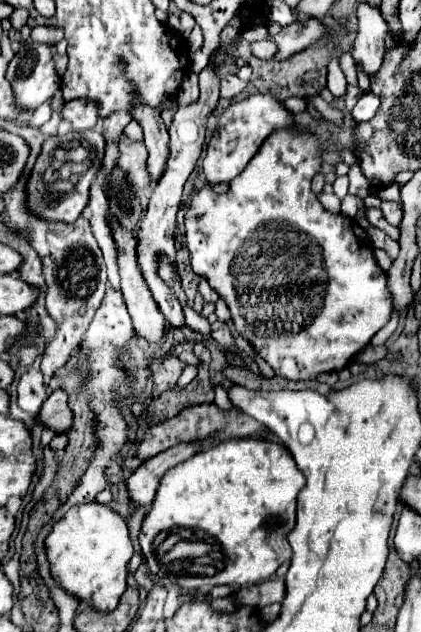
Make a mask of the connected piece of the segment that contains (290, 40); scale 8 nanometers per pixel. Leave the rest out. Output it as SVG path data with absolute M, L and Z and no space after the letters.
M306 19L306 21L296 21L280 29L276 35L268 35L270 41L276 43L276 55L274 59L288 59L294 53L300 53L320 37L324 37L324 25L318 19Z

